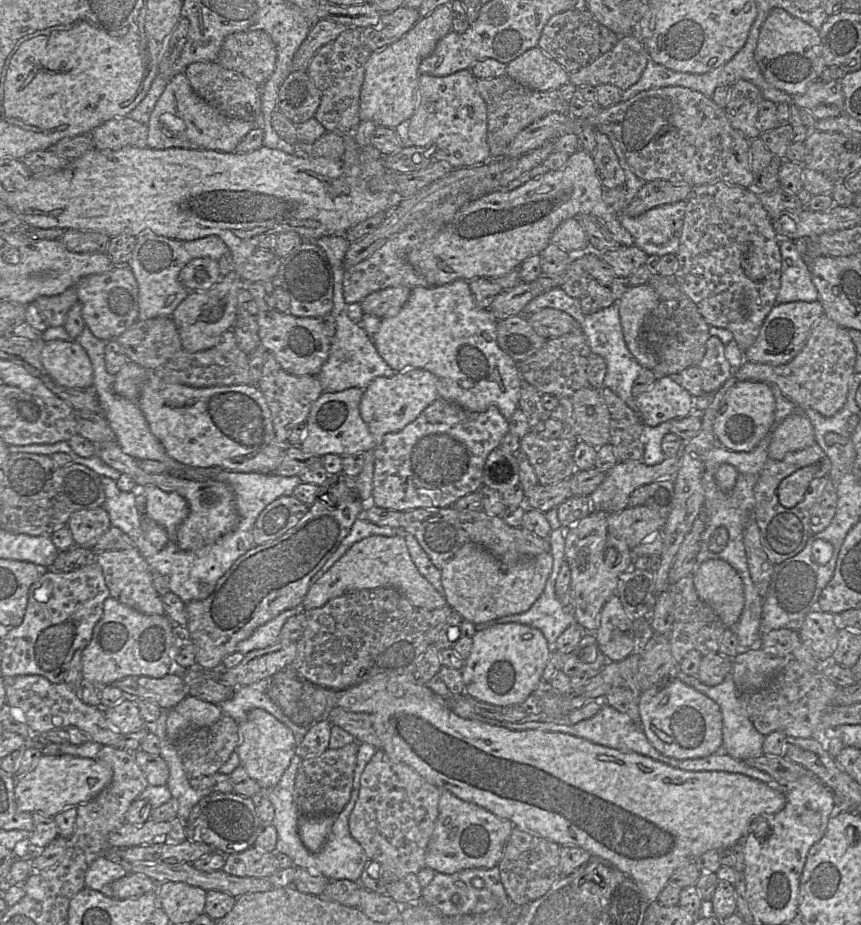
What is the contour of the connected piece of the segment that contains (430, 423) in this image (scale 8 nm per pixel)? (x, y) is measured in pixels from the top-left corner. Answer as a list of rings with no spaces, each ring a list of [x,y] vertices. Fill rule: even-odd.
[[[438,397],[413,422],[402,430],[387,433],[374,450],[372,500],[374,505],[399,512],[416,508],[445,508],[458,499],[478,491],[483,485],[483,470],[491,451],[498,448],[509,432],[509,421],[496,406],[484,412],[469,411]]]

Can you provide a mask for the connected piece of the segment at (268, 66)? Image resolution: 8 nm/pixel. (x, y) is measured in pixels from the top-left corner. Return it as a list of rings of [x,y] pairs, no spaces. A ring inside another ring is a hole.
[[[254,30],[228,35],[215,62],[240,73],[260,87],[272,75],[276,59],[276,45],[269,34]]]

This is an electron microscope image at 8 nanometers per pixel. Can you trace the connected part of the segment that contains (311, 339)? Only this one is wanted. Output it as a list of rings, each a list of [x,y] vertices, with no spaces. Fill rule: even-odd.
[[[260,282],[247,283],[246,289],[258,306],[256,314],[261,344],[272,353],[282,369],[293,375],[317,376],[330,351],[330,339],[323,333],[320,319],[296,317],[271,308],[266,301],[266,285]]]

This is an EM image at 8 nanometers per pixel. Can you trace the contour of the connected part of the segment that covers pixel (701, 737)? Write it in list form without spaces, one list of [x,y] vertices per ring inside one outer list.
[[[672,678],[666,684],[654,686],[640,694],[639,714],[641,727],[653,747],[661,754],[678,760],[695,759],[710,756],[722,750],[722,715],[720,708],[712,699]]]

